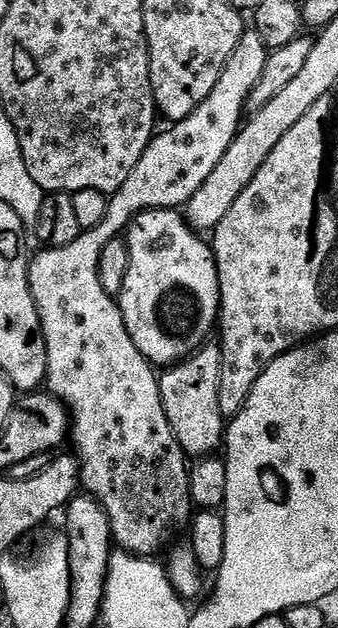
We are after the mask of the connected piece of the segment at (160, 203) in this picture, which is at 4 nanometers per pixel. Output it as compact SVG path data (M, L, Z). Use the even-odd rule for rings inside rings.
M246 28L239 47L235 47L231 59L227 59L223 75L219 75L219 83L215 83L215 91L211 91L211 95L207 95L207 99L203 99L203 103L199 103L197 110L187 115L187 119L170 124L166 133L158 132L154 136L147 151L143 151L143 159L139 159L135 165L135 171L127 175L127 183L123 183L121 190L109 197L103 223L84 230L79 239L75 239L75 243L67 243L67 247L42 248L41 254L38 257L36 254L29 263L31 293L35 295L35 303L39 307L39 319L47 343L47 389L54 397L65 402L71 414L71 445L73 441L75 456L81 462L84 492L96 497L103 511L107 511L116 548L146 559L157 555L153 553L159 552L184 525L186 528L194 516L195 506L189 494L191 465L163 411L161 383L154 366L149 364L139 347L131 343L131 335L127 335L121 307L114 294L103 291L103 283L99 279L99 259L103 259L103 247L107 247L111 239L122 236L140 213L149 209L188 206L195 191L203 187L211 171L215 171L219 159L227 155L227 147L231 147L237 137L247 113L249 96L251 91L255 91L255 83L259 83L259 75L263 75L263 67L267 67L269 55L270 50L265 48L256 28Z

